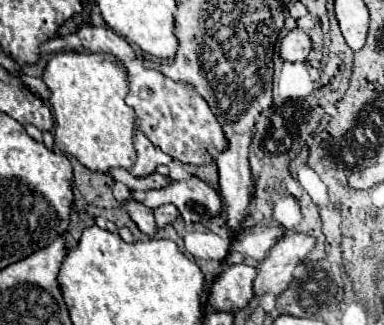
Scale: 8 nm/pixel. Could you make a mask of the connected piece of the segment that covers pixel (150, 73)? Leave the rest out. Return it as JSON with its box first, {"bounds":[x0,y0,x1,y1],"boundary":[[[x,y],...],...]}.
{"bounds":[78,25,228,165],"boundary":[[[86,25],[78,29],[78,37],[84,49],[92,53],[112,55],[124,67],[130,83],[126,103],[136,113],[136,125],[164,153],[168,153],[172,159],[178,159],[180,163],[206,165],[210,163],[210,159],[216,159],[218,153],[226,151],[228,141],[222,133],[222,127],[218,125],[218,119],[214,117],[208,103],[202,97],[198,97],[192,85],[172,81],[160,71],[144,67],[144,59],[132,49],[132,45],[124,37],[116,35],[112,29]]]}

